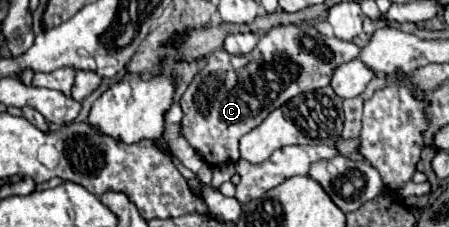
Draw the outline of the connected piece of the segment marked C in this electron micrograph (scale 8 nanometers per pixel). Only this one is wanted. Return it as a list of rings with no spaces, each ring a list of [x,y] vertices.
[[[277,26],[271,28],[259,44],[243,56],[231,56],[225,50],[209,54],[207,66],[193,78],[181,96],[183,134],[189,144],[211,166],[239,160],[239,138],[263,122],[267,112],[279,108],[297,94],[323,88],[331,82],[335,68],[359,56],[353,42],[335,36],[323,36],[315,28]]]

